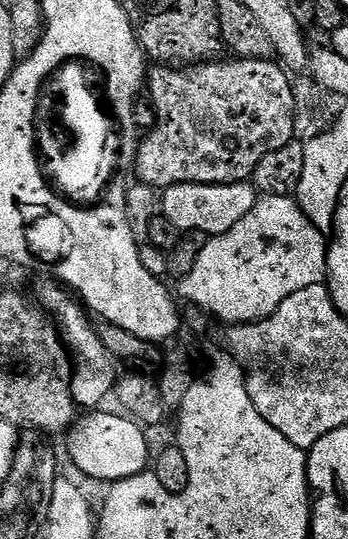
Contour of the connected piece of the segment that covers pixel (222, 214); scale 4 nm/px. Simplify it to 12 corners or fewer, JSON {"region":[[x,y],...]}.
{"region":[[249,182],[179,184],[159,210],[182,232],[227,233],[259,194]]}

